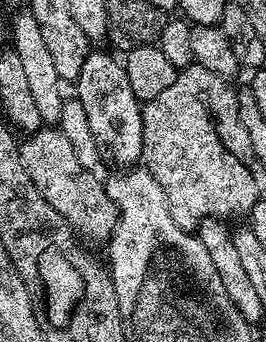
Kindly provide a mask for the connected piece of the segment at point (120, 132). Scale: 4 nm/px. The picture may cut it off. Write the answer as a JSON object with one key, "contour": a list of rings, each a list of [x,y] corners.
{"contour":[[[89,51],[74,82],[74,96],[82,102],[82,110],[86,110],[103,159],[120,164],[116,166],[132,166],[142,157],[142,104],[134,98],[134,90],[130,90],[130,78],[126,78],[123,63],[108,52]]]}

